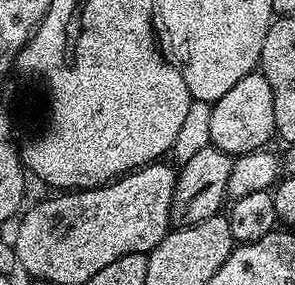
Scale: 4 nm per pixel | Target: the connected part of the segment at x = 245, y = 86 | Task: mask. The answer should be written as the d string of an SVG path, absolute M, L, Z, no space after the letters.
M263 72L242 76L242 80L238 80L230 92L226 92L226 96L211 103L209 110L212 111L208 114L207 141L227 154L235 156L265 149L269 145L268 141L276 134L274 92Z

